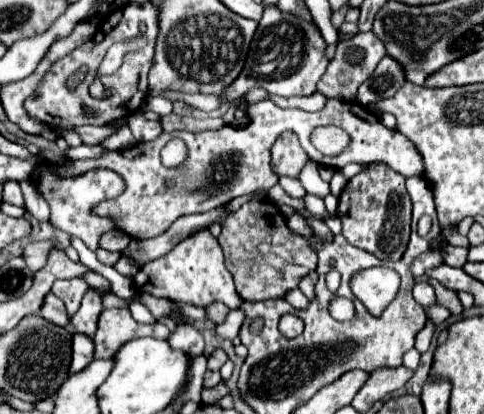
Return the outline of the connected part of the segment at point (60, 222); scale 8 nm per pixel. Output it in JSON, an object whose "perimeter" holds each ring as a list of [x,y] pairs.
{"perimeter":[[[41,165],[41,167],[35,169],[31,181],[35,183],[35,187],[39,189],[39,193],[47,199],[47,203],[51,207],[51,223],[55,227],[71,233],[73,237],[79,237],[91,251],[97,249],[99,237],[103,233],[115,229],[115,223],[110,218],[95,215],[91,209],[101,199],[117,197],[125,189],[125,183],[121,181],[121,177],[117,173],[113,173],[109,169],[93,169],[93,171],[87,171],[85,175],[63,179],[51,167]]]}

